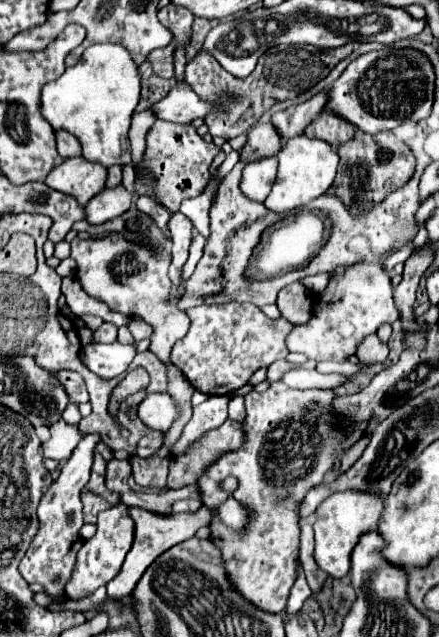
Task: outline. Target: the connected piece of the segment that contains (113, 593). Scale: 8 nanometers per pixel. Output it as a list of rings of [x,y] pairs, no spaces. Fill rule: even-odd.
[[[130,507],[130,517],[136,523],[134,545],[130,549],[130,555],[126,555],[126,563],[122,565],[122,571],[108,583],[108,597],[114,599],[114,601],[120,601],[120,599],[128,597],[132,593],[132,589],[136,587],[138,579],[142,577],[142,573],[154,563],[154,559],[158,559],[170,547],[194,537],[200,527],[210,525],[212,515],[206,507],[202,507],[196,513],[172,513],[172,515],[156,515],[156,513],[144,511],[140,507]]]

